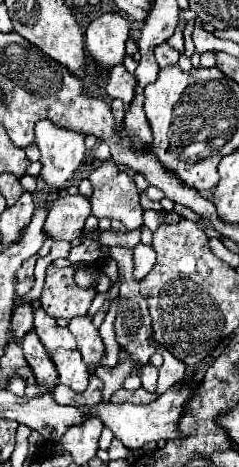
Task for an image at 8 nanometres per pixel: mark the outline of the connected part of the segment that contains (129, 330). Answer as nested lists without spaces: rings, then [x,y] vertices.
[[[111,247],[109,249],[109,257],[117,261],[119,267],[119,309],[117,309],[117,317],[115,317],[115,339],[119,343],[121,349],[125,349],[131,357],[131,361],[137,363],[137,371],[133,371],[131,375],[139,375],[141,377],[141,387],[145,391],[155,391],[157,389],[157,369],[149,363],[151,355],[155,353],[155,347],[151,345],[151,317],[147,311],[147,301],[141,297],[139,293],[139,283],[133,277],[133,249],[127,247]]]

